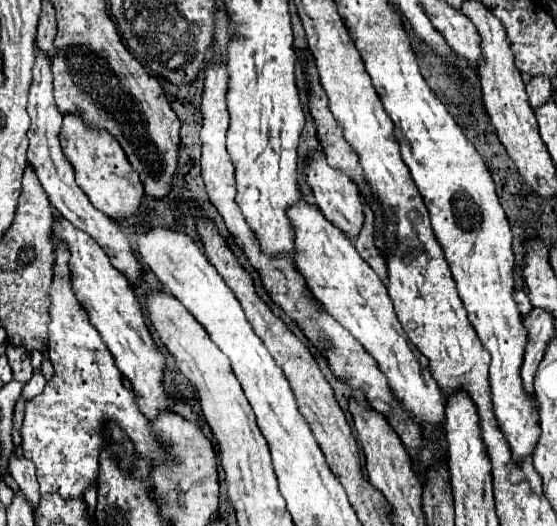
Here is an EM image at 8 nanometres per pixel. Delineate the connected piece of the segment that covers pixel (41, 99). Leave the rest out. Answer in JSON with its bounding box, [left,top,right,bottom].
[28,52,144,286]

